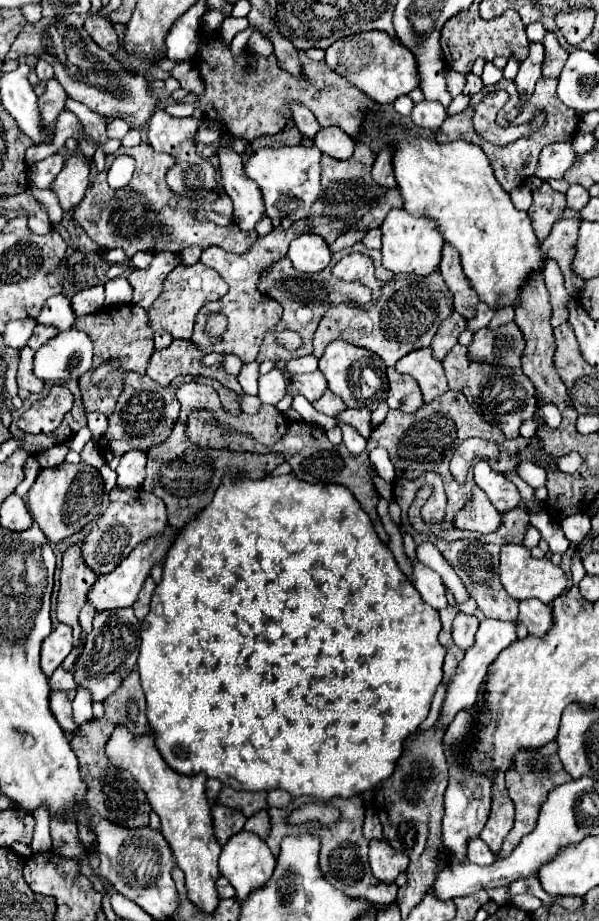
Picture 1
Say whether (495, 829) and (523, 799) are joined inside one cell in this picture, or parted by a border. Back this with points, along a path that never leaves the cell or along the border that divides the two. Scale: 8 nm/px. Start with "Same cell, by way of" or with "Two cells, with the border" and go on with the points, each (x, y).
Two cells, with the border (496, 856), (500, 853), (502, 844), (506, 836), (512, 831), (515, 822), (515, 806), (505, 785), (505, 773)

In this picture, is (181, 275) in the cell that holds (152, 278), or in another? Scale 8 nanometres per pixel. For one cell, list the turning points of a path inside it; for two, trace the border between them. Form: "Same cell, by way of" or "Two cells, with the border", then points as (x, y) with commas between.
Two cells, with the border (147, 309), (153, 306), (158, 294), (162, 291), (163, 281), (167, 278), (167, 275), (180, 263)

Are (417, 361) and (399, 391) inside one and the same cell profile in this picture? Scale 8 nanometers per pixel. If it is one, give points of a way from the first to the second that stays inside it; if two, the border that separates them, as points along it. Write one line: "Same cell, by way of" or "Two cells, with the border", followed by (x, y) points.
Two cells, with the border (394, 367), (398, 372), (409, 374), (416, 380), (422, 393), (422, 400), (425, 403)

